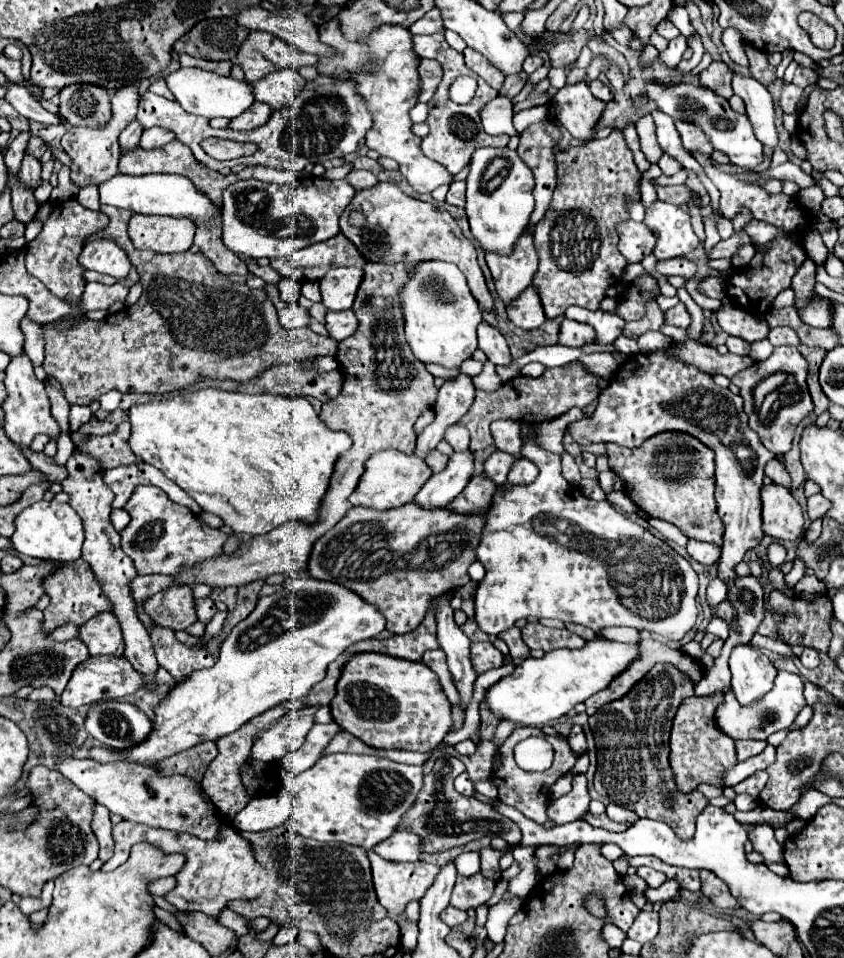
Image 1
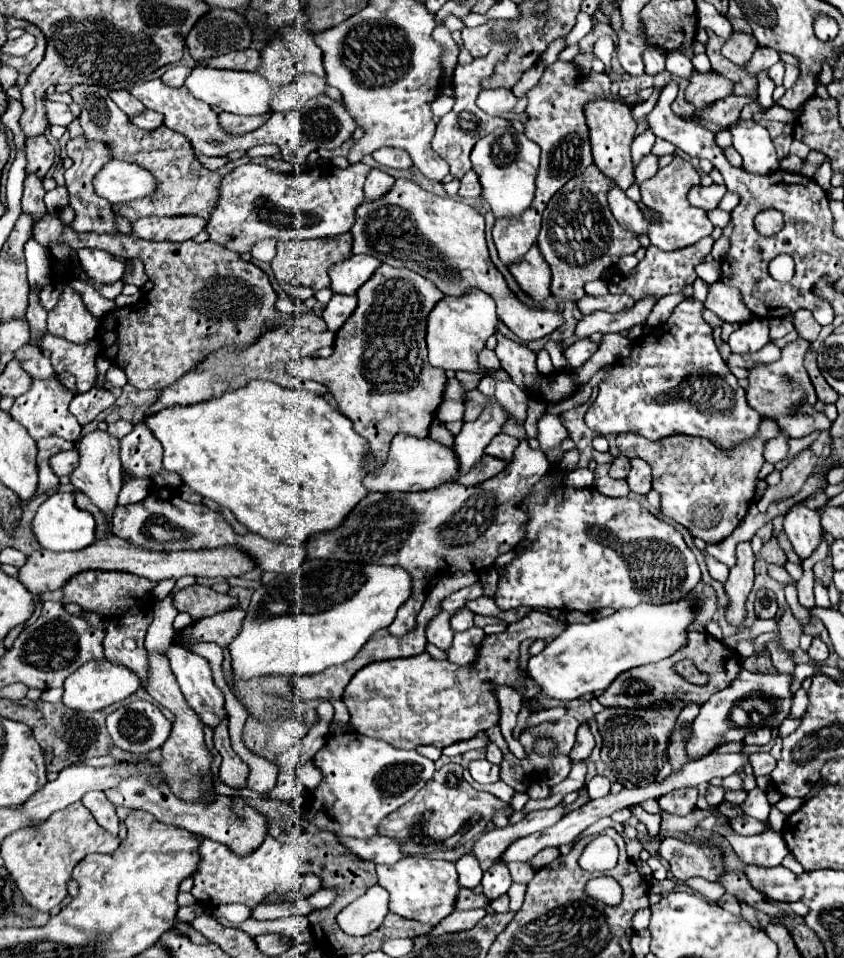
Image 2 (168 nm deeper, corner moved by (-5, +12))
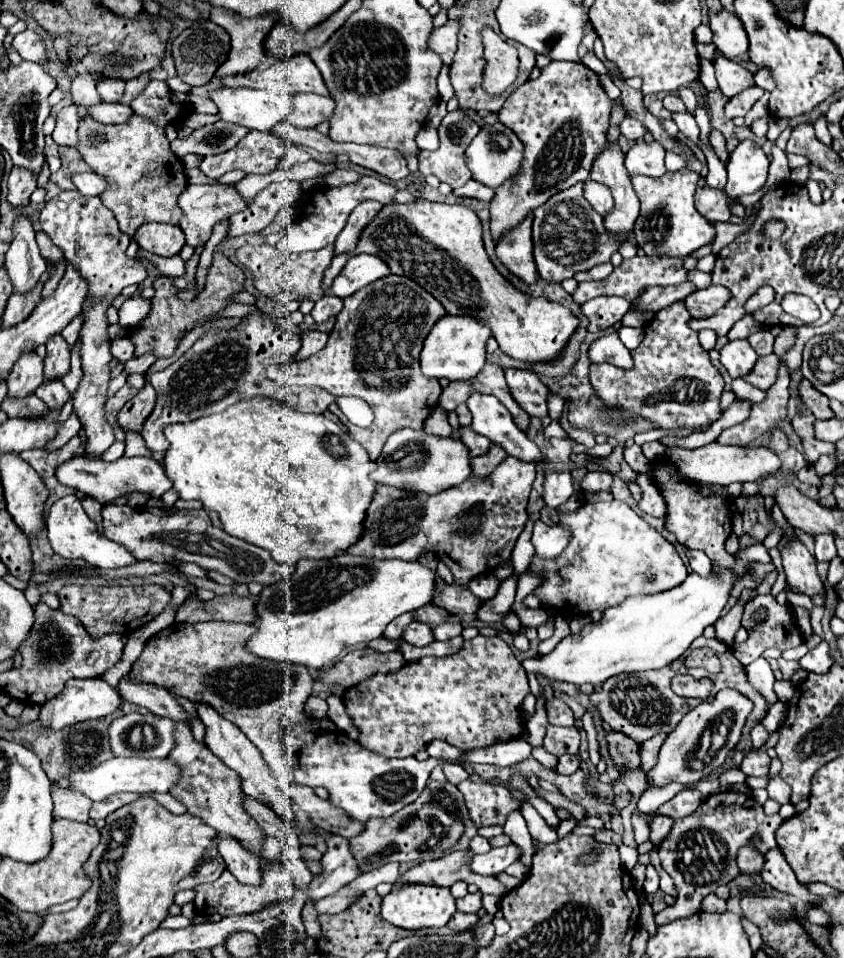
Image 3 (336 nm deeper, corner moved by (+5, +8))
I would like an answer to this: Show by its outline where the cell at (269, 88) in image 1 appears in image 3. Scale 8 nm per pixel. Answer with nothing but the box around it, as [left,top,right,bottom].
[288,96,334,128]

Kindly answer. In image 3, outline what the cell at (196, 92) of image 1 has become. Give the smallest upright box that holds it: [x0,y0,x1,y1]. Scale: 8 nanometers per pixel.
[210,88,294,132]

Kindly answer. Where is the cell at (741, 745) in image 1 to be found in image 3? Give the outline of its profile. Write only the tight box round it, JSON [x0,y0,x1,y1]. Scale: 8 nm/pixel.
[752,724,770,748]

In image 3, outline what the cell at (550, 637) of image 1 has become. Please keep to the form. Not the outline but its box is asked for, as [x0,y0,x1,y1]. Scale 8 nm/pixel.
[344,636,530,758]

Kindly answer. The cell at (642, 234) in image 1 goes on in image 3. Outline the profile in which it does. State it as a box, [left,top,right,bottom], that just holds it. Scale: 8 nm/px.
[584,180,612,216]

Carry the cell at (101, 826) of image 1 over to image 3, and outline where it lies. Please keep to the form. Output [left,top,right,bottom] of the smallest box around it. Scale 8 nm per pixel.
[52,784,92,822]

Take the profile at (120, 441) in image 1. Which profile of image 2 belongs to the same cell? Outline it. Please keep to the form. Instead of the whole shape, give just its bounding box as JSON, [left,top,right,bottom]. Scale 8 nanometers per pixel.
[108,420,134,440]

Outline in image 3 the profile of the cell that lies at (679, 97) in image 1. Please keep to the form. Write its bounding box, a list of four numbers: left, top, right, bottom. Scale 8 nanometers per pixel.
[726,140,770,196]

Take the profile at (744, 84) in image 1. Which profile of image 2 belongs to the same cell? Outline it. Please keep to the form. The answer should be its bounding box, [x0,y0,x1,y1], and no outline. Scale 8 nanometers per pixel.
[722,32,756,64]

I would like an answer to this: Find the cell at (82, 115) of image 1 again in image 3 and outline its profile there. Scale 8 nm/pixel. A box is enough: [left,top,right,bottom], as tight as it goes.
[80,114,188,236]

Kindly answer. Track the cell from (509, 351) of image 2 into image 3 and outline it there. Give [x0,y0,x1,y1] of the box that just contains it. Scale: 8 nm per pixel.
[506,370,550,418]

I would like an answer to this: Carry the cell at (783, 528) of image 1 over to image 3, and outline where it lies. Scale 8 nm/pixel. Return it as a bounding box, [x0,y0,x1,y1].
[782,538,826,606]

